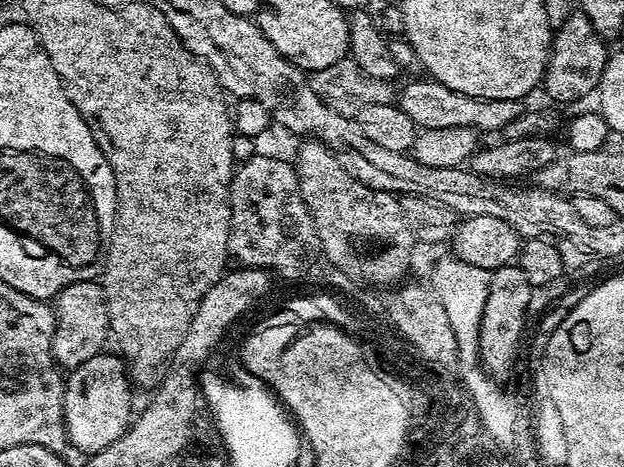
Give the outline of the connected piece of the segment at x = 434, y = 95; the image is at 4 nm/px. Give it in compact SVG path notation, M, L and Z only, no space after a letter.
M424 78L405 85L397 94L397 105L415 124L418 129L439 129L440 127L467 126L478 132L501 132L508 122L525 110L524 103L513 99L477 99L470 95L460 94L443 86L437 80Z

